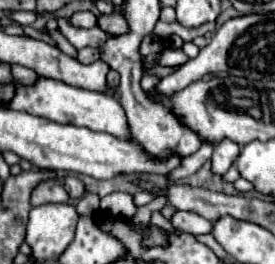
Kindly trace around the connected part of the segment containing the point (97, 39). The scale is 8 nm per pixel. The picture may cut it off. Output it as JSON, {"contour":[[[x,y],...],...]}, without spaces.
{"contour":[[[58,18],[57,23],[59,31],[77,50],[86,46],[100,48],[107,40],[107,36],[102,35],[104,31],[98,26],[91,29],[76,28],[62,18]]]}

